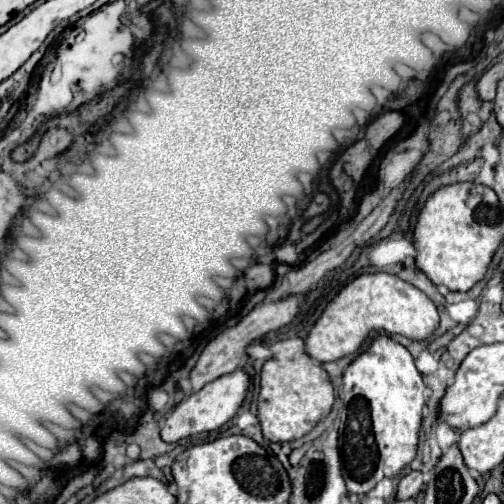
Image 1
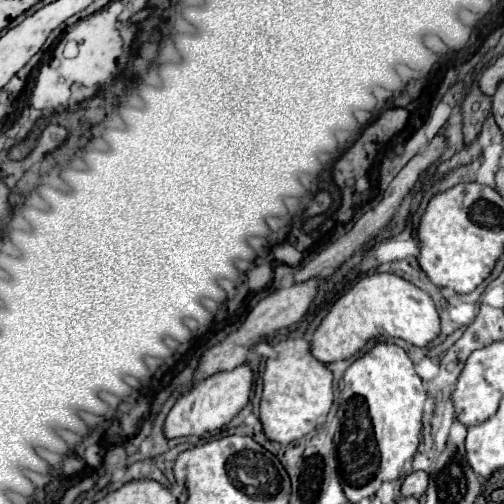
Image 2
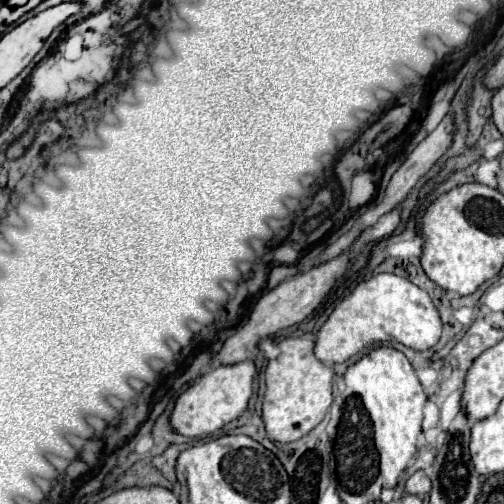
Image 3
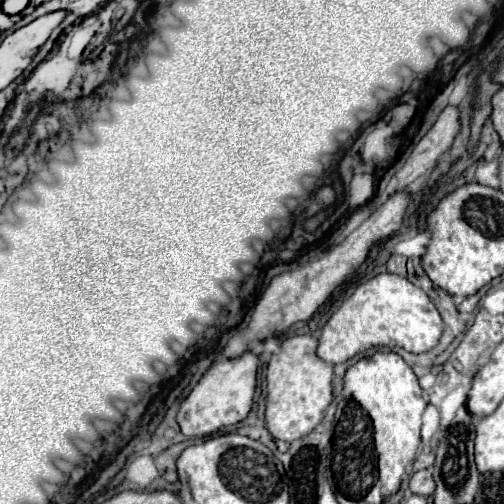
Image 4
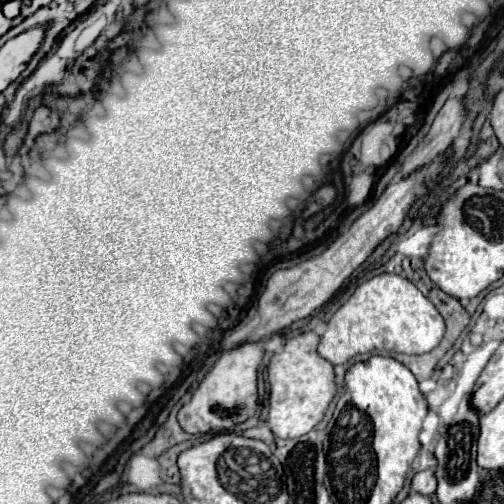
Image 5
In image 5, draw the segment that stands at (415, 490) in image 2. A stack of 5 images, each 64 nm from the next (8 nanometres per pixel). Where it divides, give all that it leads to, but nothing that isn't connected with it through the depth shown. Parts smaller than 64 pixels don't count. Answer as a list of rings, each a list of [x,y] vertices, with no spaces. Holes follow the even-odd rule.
[[[422,470],[412,478],[412,490],[432,496],[436,492],[436,476],[434,470]]]

